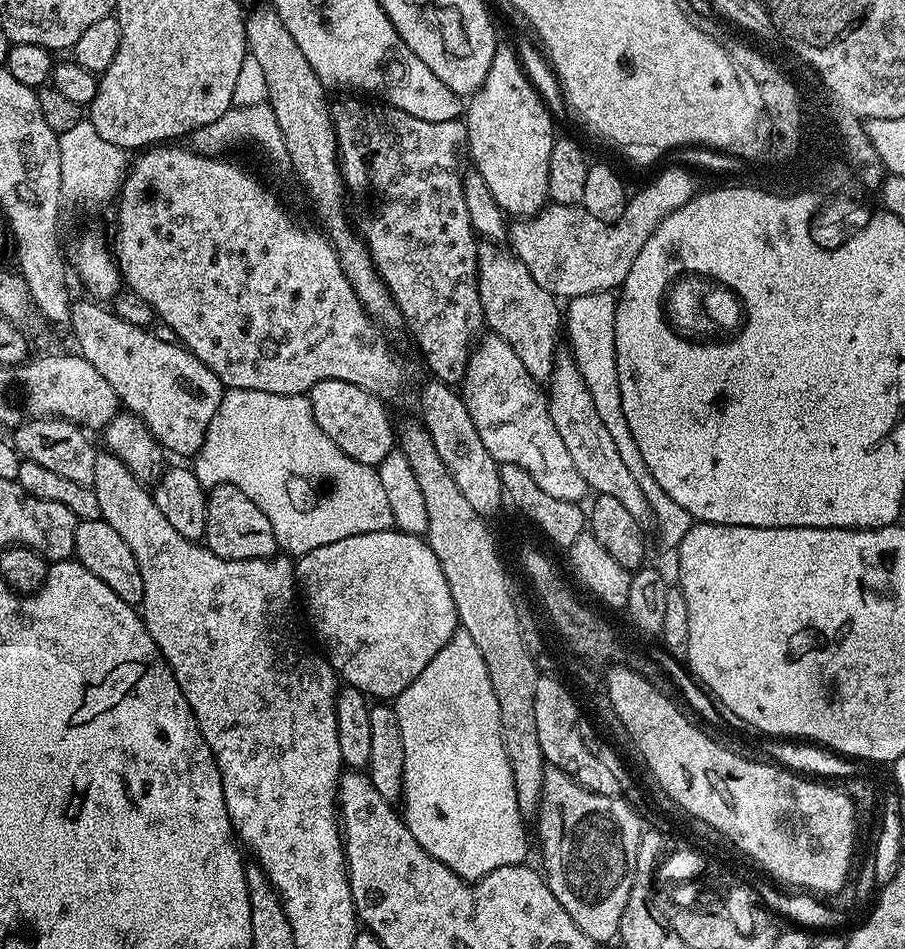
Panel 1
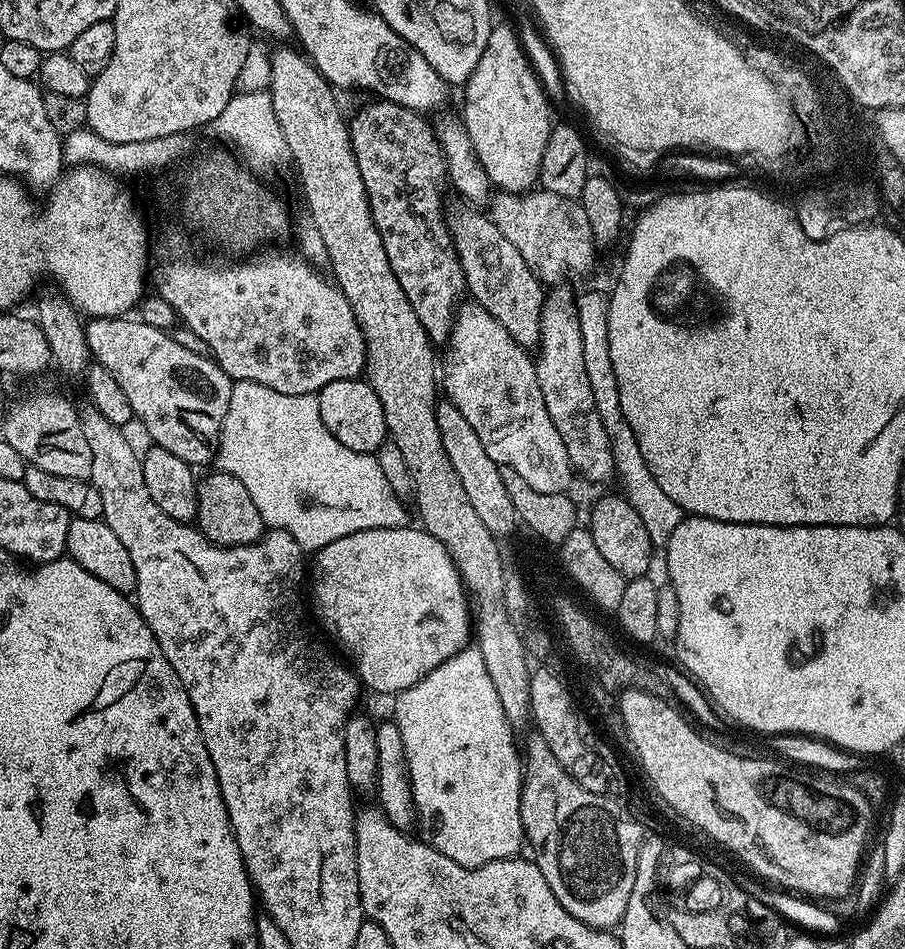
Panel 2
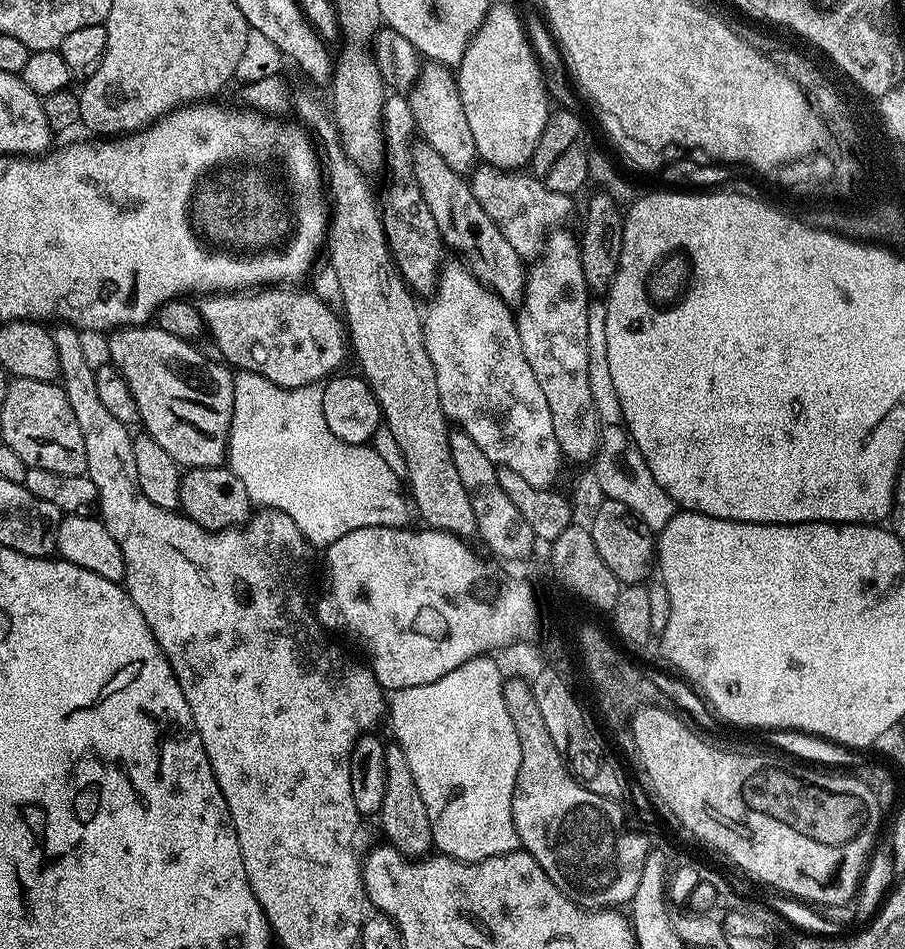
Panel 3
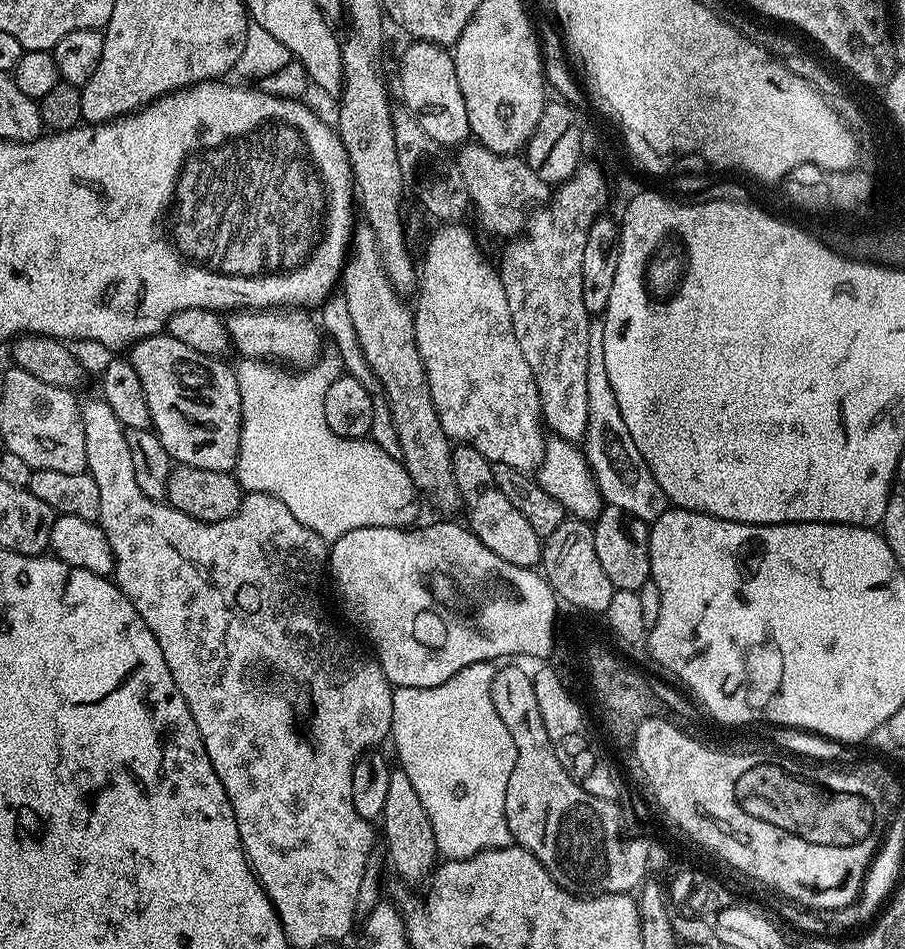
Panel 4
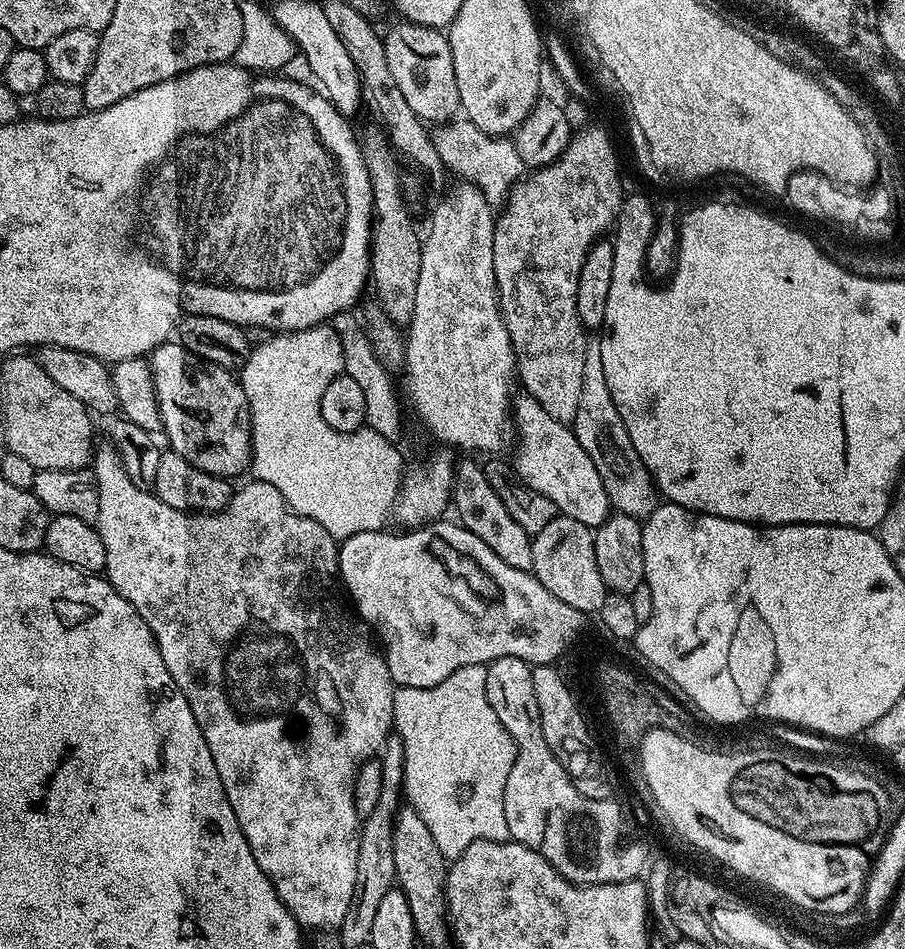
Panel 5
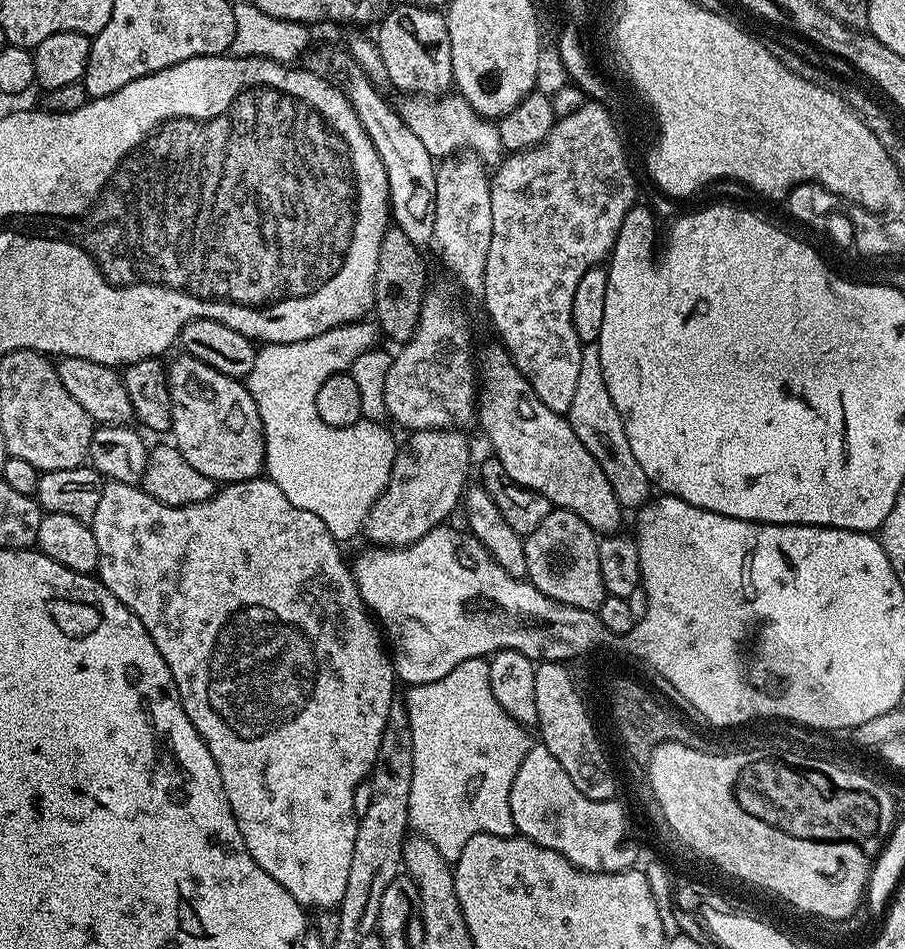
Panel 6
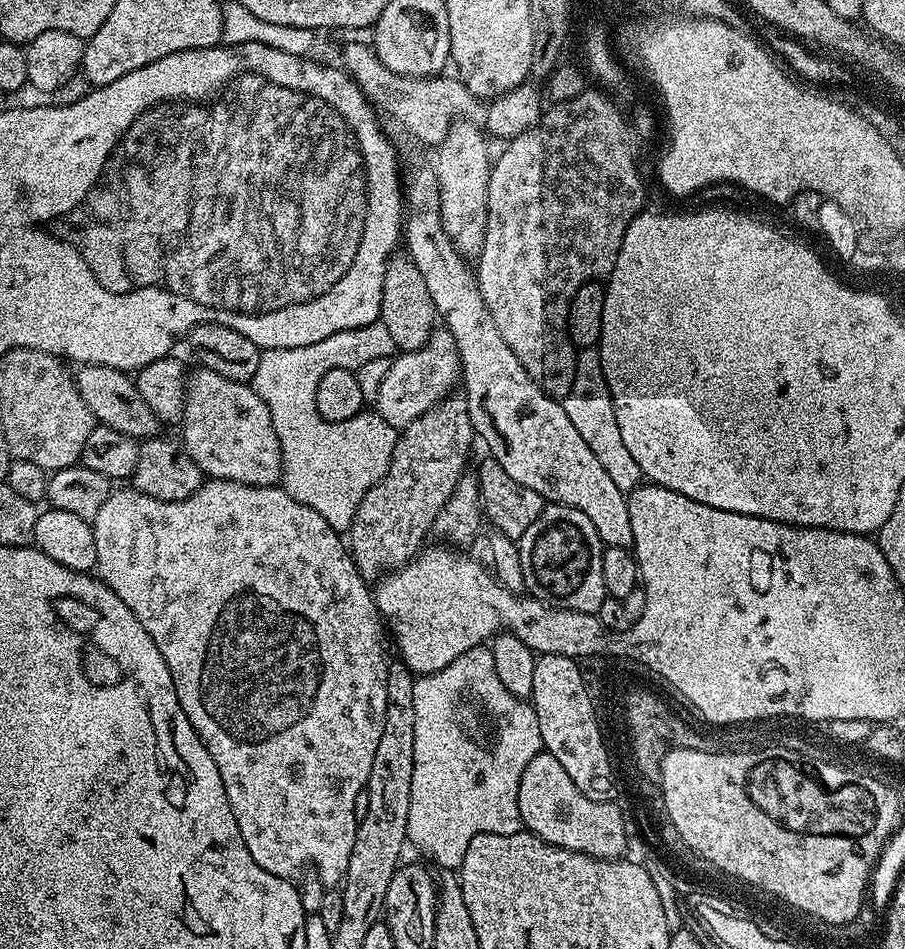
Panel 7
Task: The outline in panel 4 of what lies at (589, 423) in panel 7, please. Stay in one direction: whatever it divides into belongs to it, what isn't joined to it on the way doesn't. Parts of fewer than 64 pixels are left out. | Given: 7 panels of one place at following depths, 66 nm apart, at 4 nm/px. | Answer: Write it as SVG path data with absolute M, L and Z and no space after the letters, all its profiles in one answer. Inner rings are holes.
M596 318L588 325L588 333L590 334L590 354L586 362L586 406L588 407L588 425L586 426L586 434L582 441L582 451L588 465L592 468L592 476L596 480L596 485L600 491L600 496L607 506L618 506L618 510L626 510L626 514L634 514L634 518L645 522L657 520L662 513L667 512L670 507L670 501L666 498L666 494L660 487L656 485L656 479L650 474L650 470L646 466L646 462L642 458L642 454L638 454L638 446L634 446L634 438L630 438L630 430L626 430L626 422L622 422L622 410L618 410L618 398L614 398L614 390L610 390L610 378L606 378L606 358L602 358L602 330L604 329L603 319Z

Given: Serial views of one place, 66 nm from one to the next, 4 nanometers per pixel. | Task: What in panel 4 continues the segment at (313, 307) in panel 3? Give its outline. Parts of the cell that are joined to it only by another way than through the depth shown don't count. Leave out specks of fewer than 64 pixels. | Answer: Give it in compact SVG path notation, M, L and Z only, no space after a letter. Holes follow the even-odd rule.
M303 308L236 310L227 317L226 323L233 349L237 353L240 351L241 357L250 360L279 362L284 366L307 366L315 364L322 352L322 329L313 313Z

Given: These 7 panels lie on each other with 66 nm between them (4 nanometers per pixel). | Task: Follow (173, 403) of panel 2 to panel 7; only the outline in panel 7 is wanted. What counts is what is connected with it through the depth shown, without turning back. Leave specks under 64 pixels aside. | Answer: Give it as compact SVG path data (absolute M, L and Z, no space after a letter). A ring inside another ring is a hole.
M197 367L184 393L182 447L205 477L233 480L250 486L279 485L282 480L280 443L266 402L248 384L226 378L209 368Z

